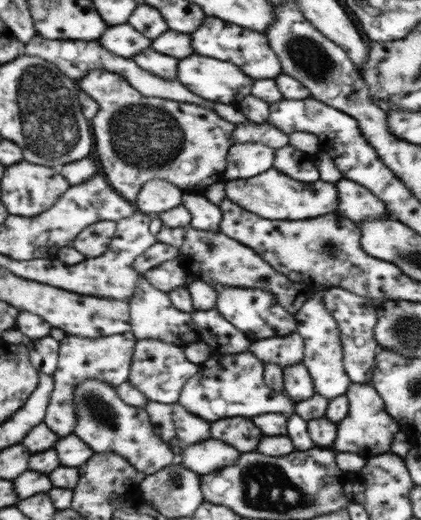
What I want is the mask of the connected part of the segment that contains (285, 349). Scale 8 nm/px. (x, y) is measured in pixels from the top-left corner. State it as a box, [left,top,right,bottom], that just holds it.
[246,331,304,370]

